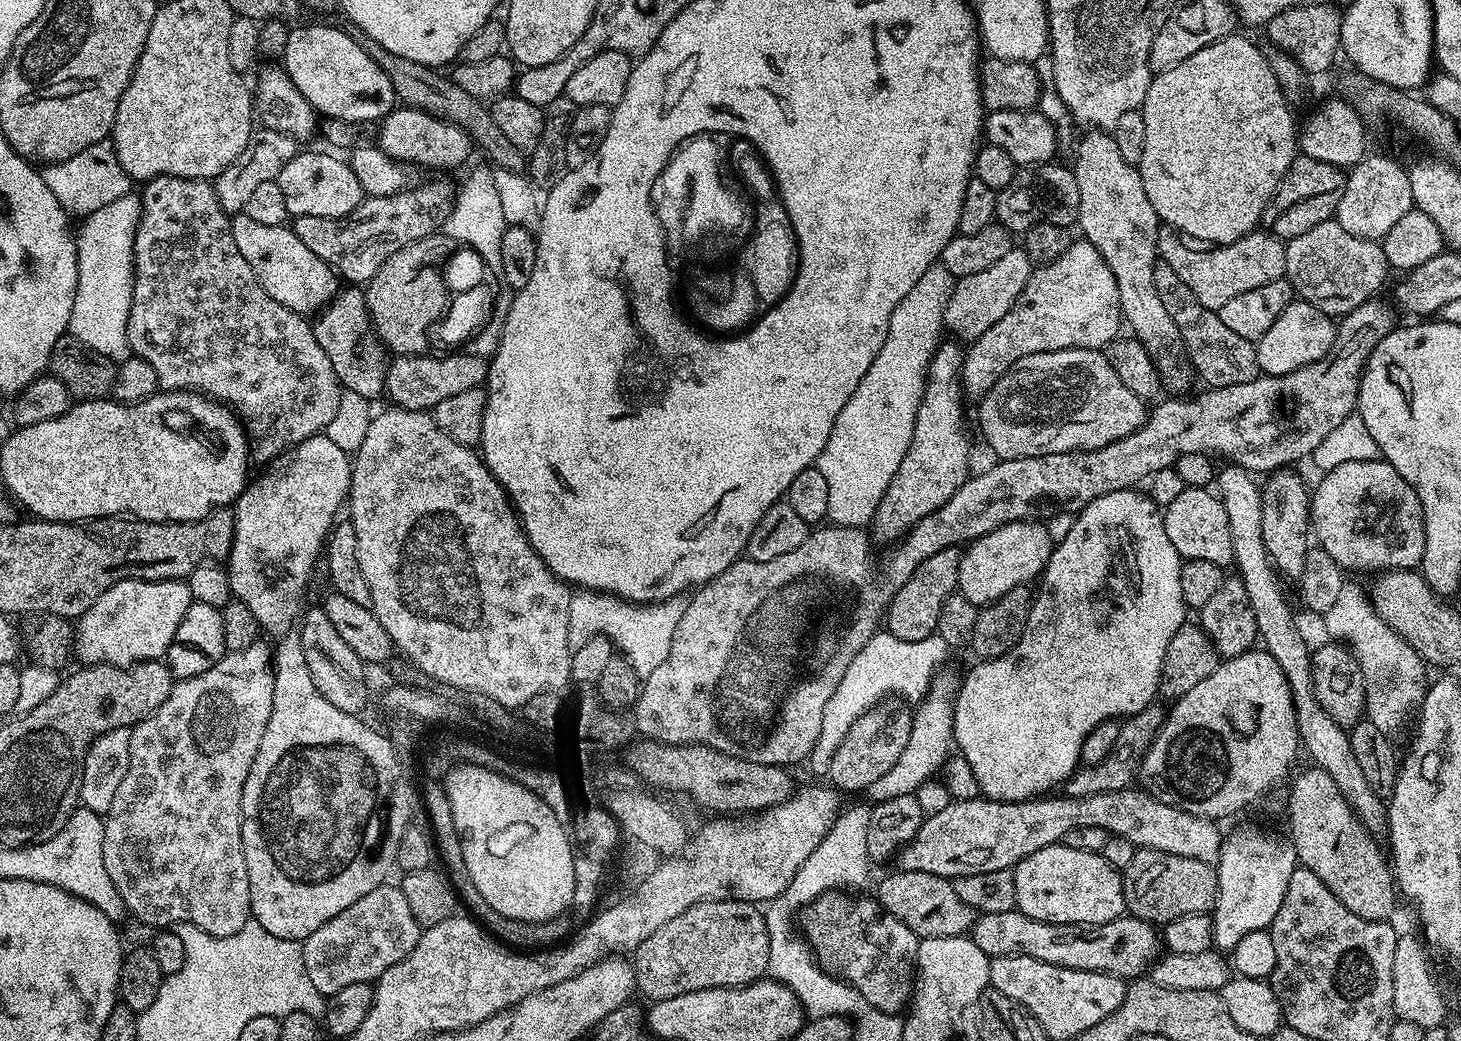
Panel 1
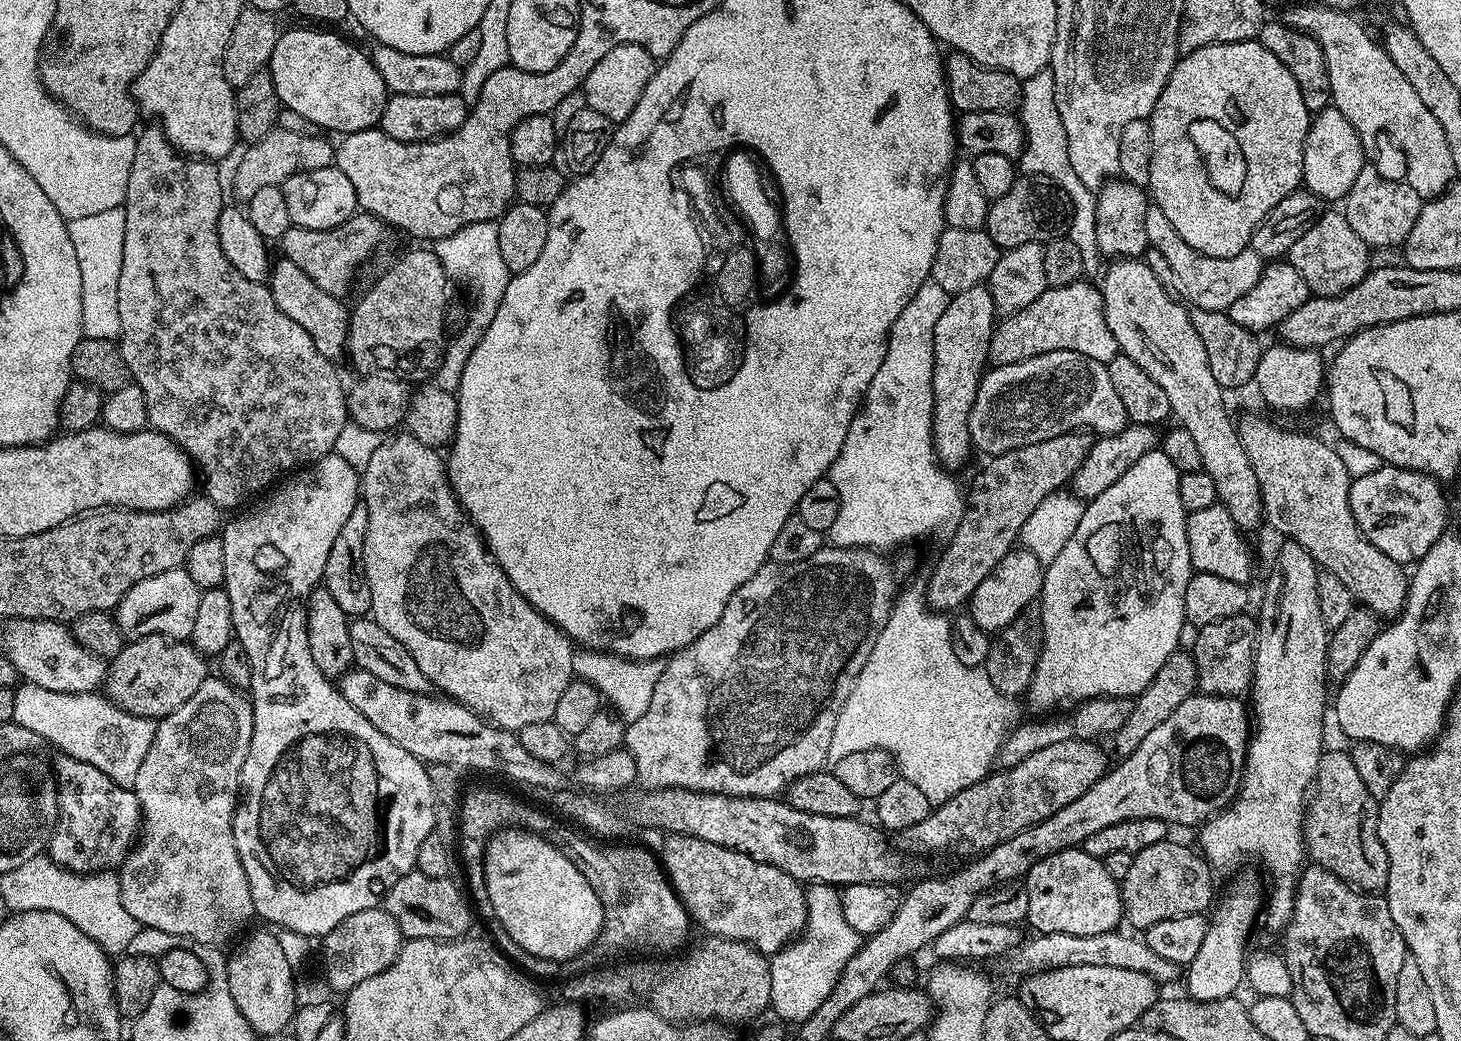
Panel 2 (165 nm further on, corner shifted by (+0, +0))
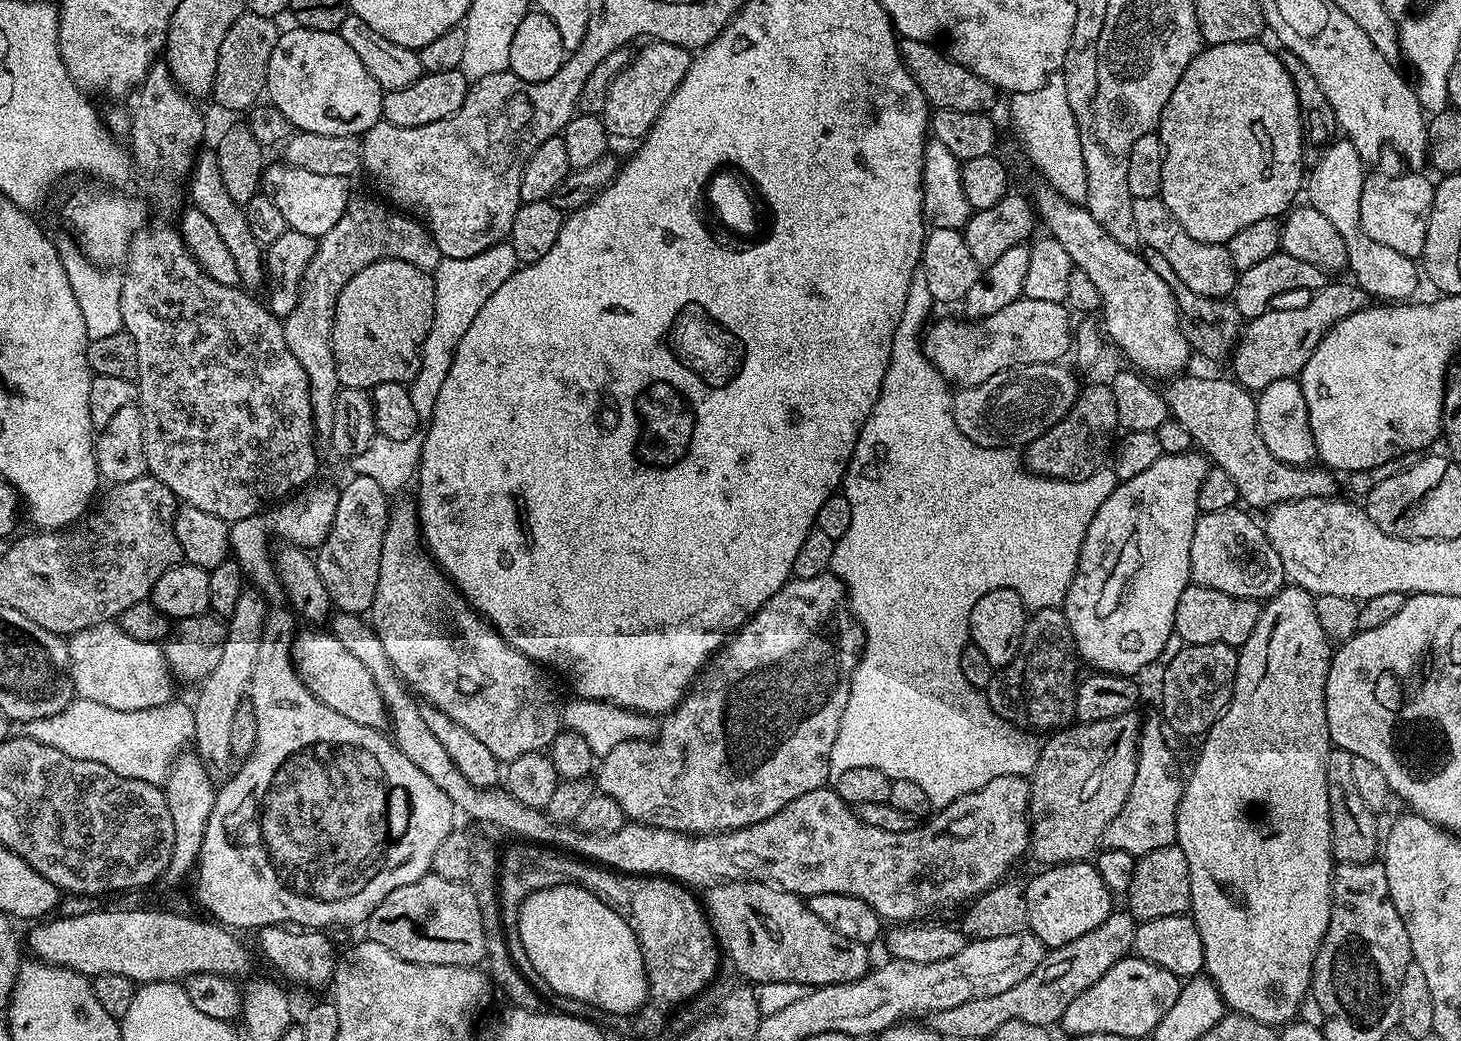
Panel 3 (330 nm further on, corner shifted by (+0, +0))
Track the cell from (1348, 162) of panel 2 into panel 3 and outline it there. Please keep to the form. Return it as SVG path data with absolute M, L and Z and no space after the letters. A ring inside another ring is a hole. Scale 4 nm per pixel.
M1346 138L1333 141L1313 172L1306 178L1306 196L1309 207L1325 215L1346 242L1349 273L1352 272L1353 283L1359 285L1369 297L1386 302L1402 302L1411 296L1420 279L1420 270L1413 257L1406 256L1385 246L1382 242L1374 242L1362 228L1361 196L1366 166L1357 148ZM1340 140L1340 141L1339 141ZM1416 264L1416 266L1415 266Z

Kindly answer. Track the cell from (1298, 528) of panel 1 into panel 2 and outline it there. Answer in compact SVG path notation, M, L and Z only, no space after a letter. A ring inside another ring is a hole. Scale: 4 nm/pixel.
M1284 542L1284 545L1276 552L1276 561L1272 564L1272 569L1268 572L1268 585L1264 588L1264 601L1260 604L1260 616L1258 615L1258 631L1256 634L1256 665L1252 668L1252 683L1250 685L1250 712L1254 717L1254 731L1248 741L1248 750L1244 757L1244 774L1240 781L1240 787L1232 803L1215 816L1211 816L1203 824L1199 825L1200 844L1199 851L1207 861L1209 868L1220 872L1232 872L1235 868L1243 866L1247 860L1257 860L1262 867L1268 871L1268 876L1272 879L1272 889L1266 892L1266 903L1262 908L1262 920L1268 923L1268 928L1272 932L1279 933L1288 925L1288 919L1292 917L1294 910L1294 898L1296 897L1296 882L1300 878L1300 873L1306 864L1306 849L1304 847L1304 814L1306 805L1310 799L1316 783L1316 771L1320 755L1326 750L1324 744L1324 707L1330 704L1330 679L1327 672L1327 646L1330 630L1322 622L1322 610L1318 610L1318 565L1316 560L1302 546L1291 542Z

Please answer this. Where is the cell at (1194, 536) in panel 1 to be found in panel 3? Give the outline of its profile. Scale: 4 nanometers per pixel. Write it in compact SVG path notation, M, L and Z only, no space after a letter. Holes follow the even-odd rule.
M1243 507L1227 508L1217 512L1206 512L1196 517L1194 539L1190 541L1190 574L1191 583L1206 586L1210 590L1222 590L1222 594L1230 594L1234 598L1246 598L1257 602L1267 602L1271 596L1277 596L1285 587L1286 577L1282 558L1278 558L1278 550L1268 540L1261 521L1255 520Z

